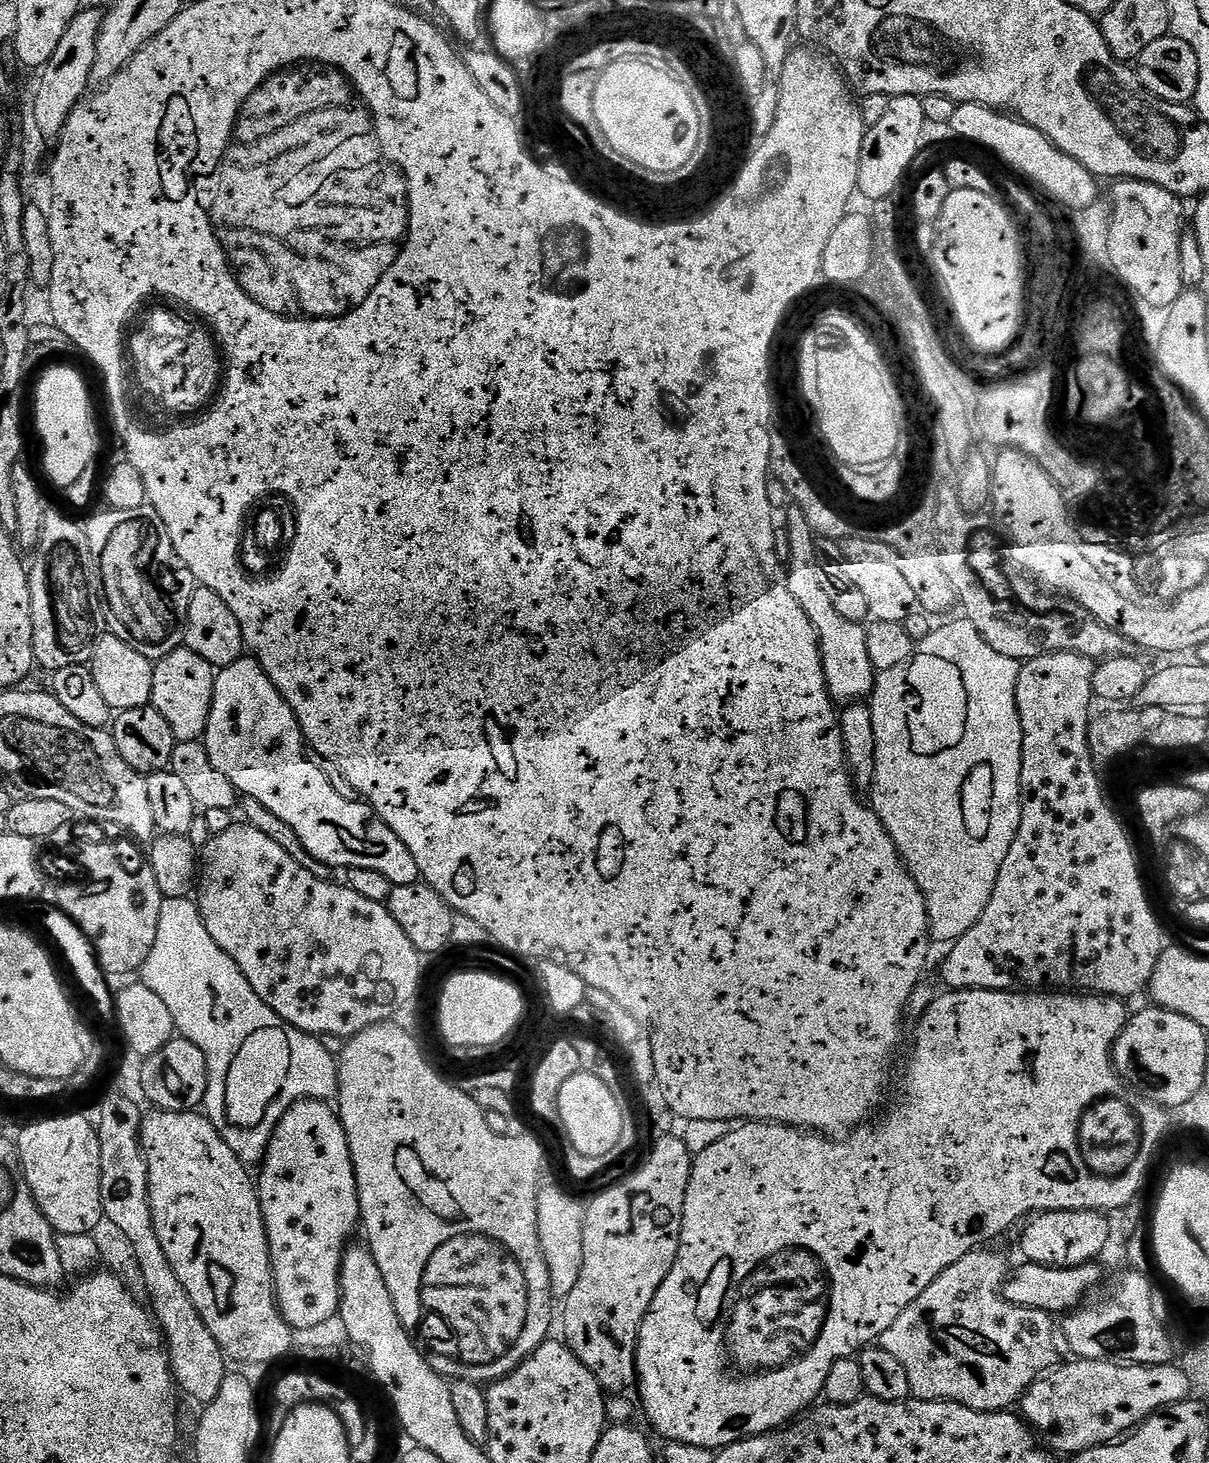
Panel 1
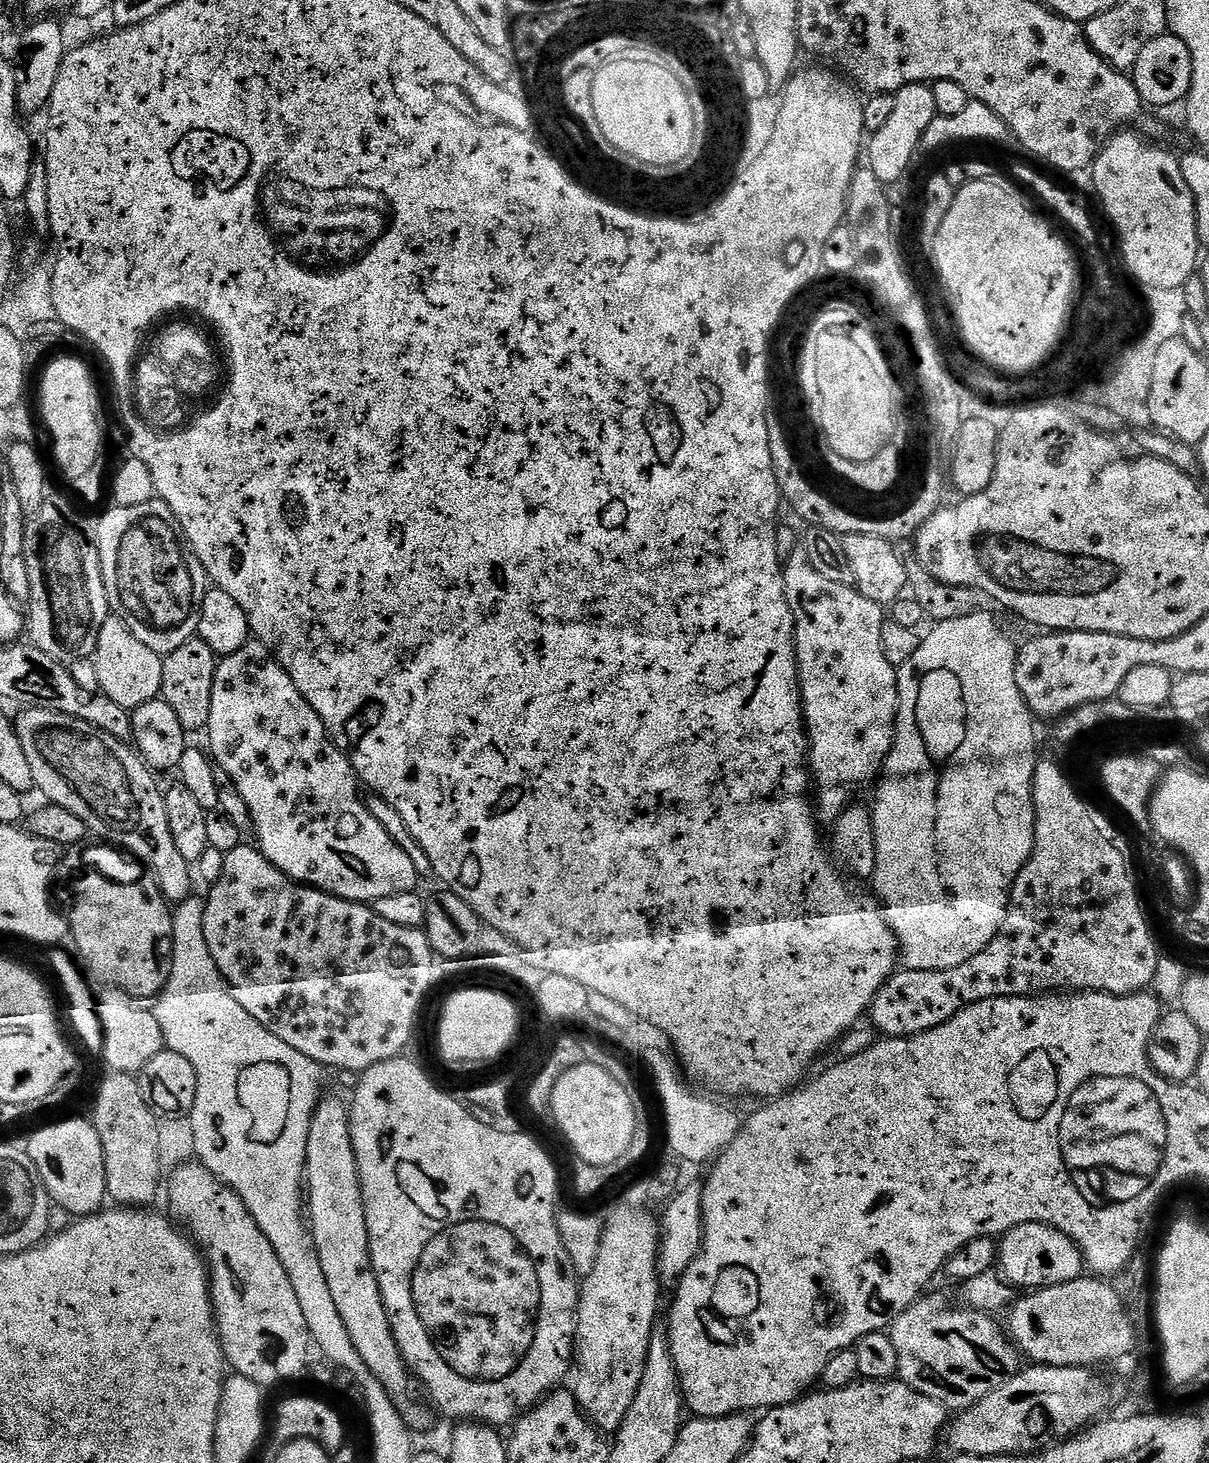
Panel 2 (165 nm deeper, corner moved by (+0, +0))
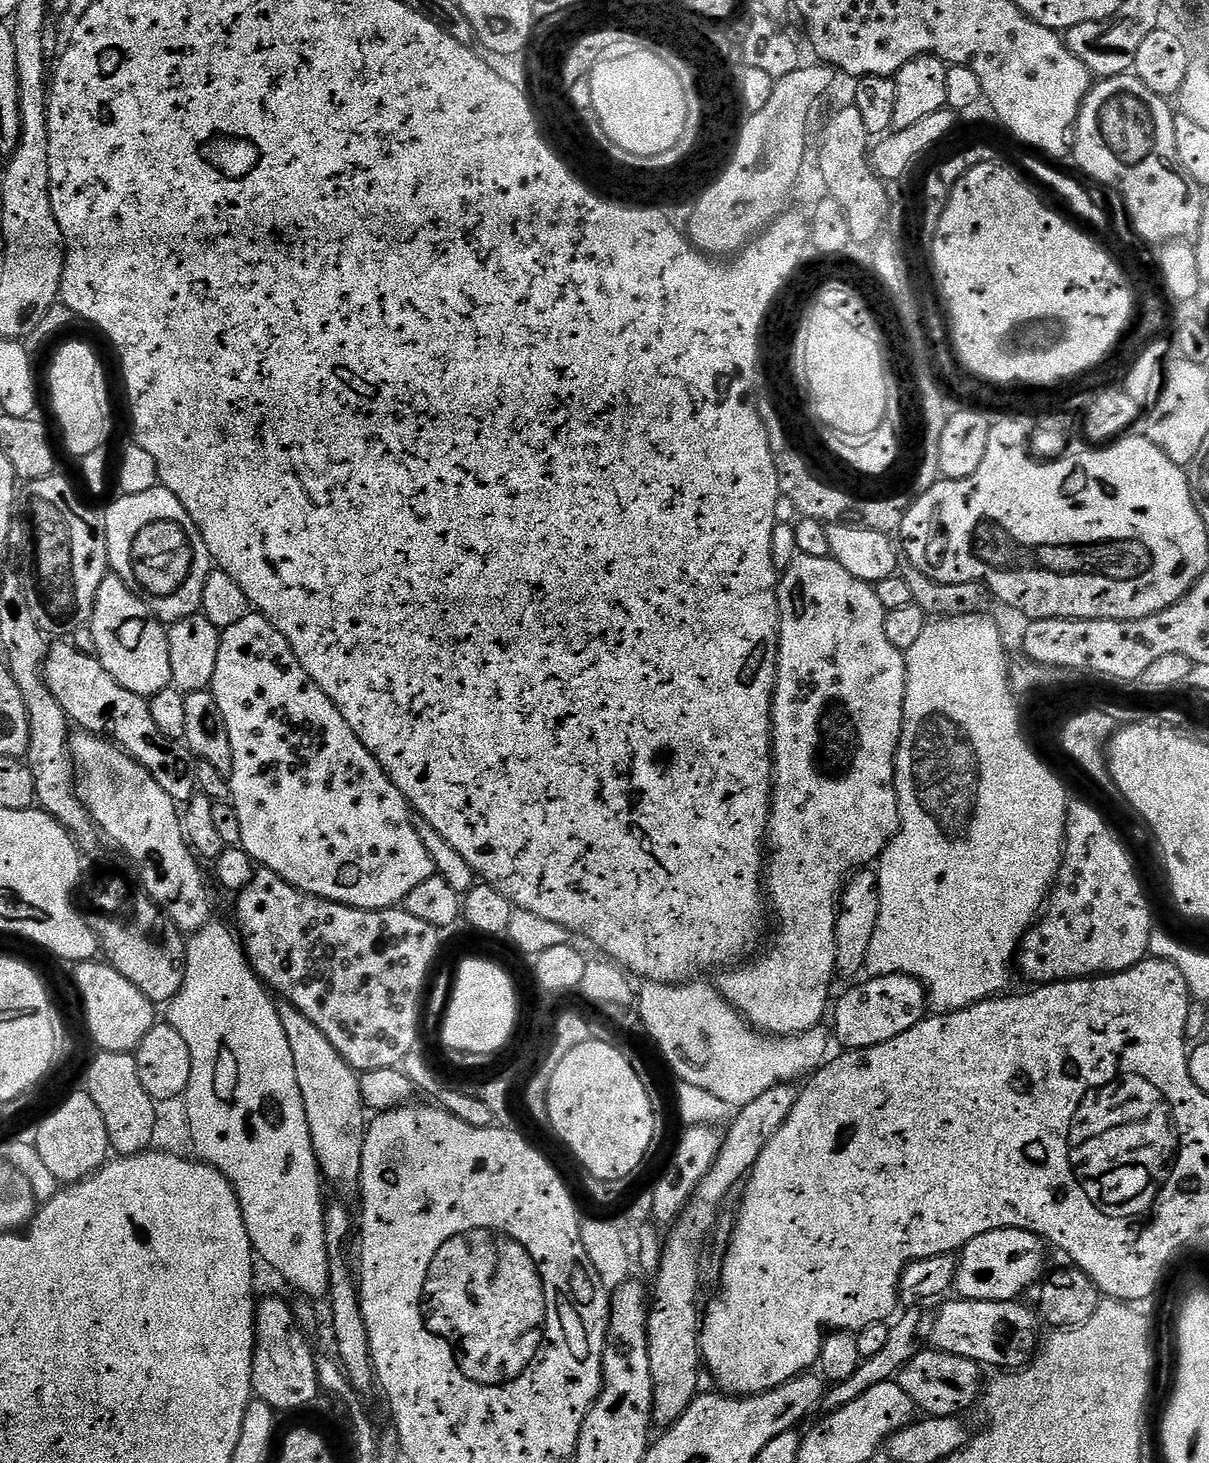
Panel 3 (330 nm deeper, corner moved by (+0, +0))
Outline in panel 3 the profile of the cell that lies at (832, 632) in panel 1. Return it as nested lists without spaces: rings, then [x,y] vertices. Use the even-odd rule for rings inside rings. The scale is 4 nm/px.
[[[797,555],[792,561],[789,568],[783,569],[782,575],[778,580],[776,590],[776,601],[780,607],[780,644],[778,645],[778,654],[776,655],[776,688],[772,691],[772,808],[768,811],[768,834],[766,837],[766,900],[770,905],[770,912],[776,915],[776,933],[772,936],[772,945],[761,954],[757,960],[749,959],[743,966],[733,967],[733,972],[725,971],[720,982],[718,981],[719,994],[731,1004],[737,1012],[744,1017],[749,1025],[757,1032],[767,1034],[770,1037],[787,1037],[798,1036],[804,1031],[810,1031],[811,1028],[817,1027],[824,1016],[824,1011],[829,1011],[830,1000],[828,1004],[828,995],[832,992],[832,976],[837,975],[836,970],[836,951],[834,950],[834,934],[836,933],[836,915],[840,909],[840,894],[844,891],[844,886],[848,882],[849,876],[854,872],[867,869],[875,865],[883,852],[888,849],[888,844],[897,832],[900,830],[900,811],[898,810],[898,798],[896,797],[896,755],[898,746],[902,738],[902,722],[904,721],[904,699],[906,698],[906,662],[904,661],[905,653],[899,652],[894,646],[890,646],[890,638],[886,638],[886,618],[888,613],[885,612],[882,602],[878,602],[878,594],[873,585],[856,580],[854,574],[850,574],[831,556],[826,558],[810,558],[809,556]]]

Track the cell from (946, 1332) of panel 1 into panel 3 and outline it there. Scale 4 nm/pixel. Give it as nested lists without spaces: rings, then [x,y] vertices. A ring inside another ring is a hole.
[[[935,1350],[917,1351],[916,1355],[900,1369],[898,1383],[902,1390],[912,1400],[921,1413],[928,1416],[956,1416],[963,1408],[977,1403],[982,1392],[982,1379],[980,1380],[981,1365],[975,1360],[967,1360],[954,1354],[937,1352]]]

